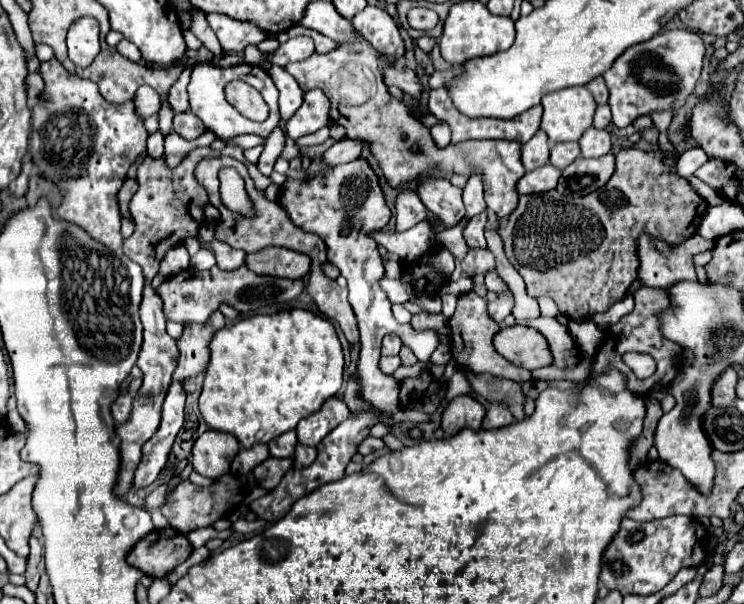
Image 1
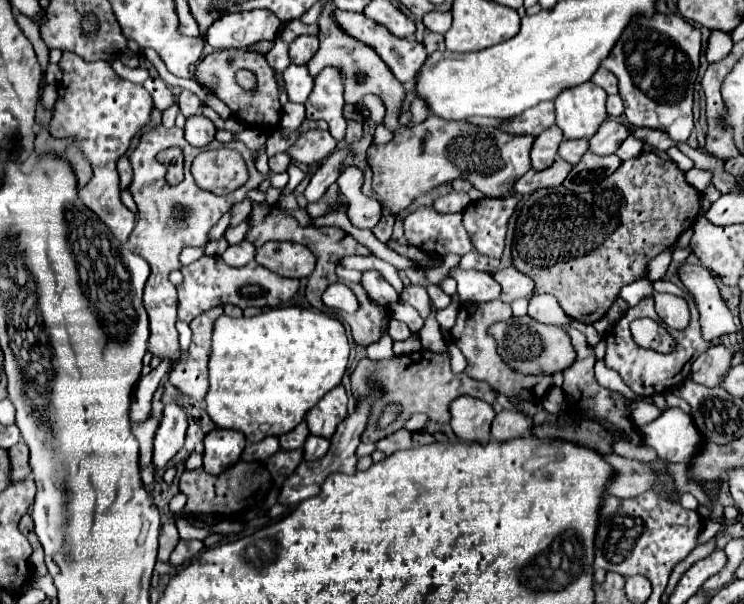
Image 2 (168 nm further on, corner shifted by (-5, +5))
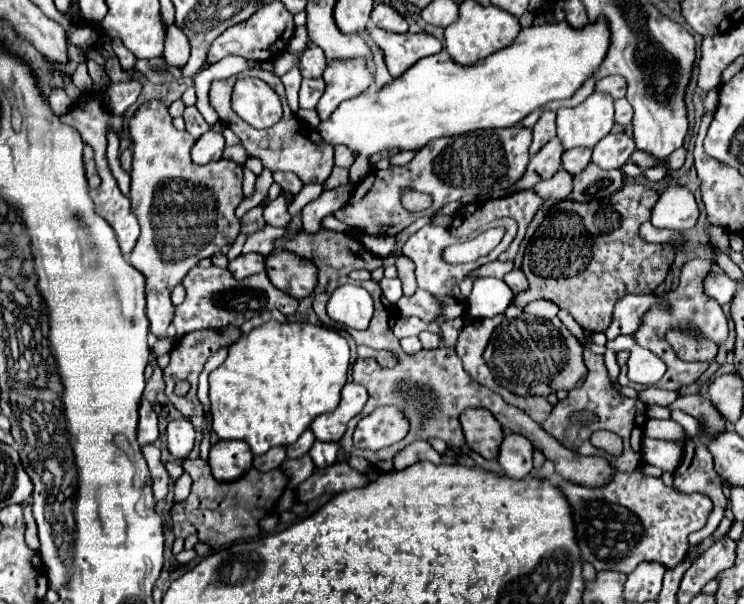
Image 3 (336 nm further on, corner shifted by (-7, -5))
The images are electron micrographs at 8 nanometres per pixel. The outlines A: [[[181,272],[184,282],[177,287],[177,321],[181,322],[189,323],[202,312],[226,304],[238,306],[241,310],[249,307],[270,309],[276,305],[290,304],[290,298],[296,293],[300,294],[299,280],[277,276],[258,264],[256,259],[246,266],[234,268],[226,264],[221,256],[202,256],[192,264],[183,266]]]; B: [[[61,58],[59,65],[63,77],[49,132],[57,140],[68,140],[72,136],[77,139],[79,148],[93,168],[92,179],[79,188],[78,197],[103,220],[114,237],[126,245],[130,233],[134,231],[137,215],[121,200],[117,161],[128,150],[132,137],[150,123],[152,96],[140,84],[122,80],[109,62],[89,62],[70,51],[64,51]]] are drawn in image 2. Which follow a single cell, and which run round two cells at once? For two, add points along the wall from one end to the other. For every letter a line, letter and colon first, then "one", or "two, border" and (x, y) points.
A: one
B: one

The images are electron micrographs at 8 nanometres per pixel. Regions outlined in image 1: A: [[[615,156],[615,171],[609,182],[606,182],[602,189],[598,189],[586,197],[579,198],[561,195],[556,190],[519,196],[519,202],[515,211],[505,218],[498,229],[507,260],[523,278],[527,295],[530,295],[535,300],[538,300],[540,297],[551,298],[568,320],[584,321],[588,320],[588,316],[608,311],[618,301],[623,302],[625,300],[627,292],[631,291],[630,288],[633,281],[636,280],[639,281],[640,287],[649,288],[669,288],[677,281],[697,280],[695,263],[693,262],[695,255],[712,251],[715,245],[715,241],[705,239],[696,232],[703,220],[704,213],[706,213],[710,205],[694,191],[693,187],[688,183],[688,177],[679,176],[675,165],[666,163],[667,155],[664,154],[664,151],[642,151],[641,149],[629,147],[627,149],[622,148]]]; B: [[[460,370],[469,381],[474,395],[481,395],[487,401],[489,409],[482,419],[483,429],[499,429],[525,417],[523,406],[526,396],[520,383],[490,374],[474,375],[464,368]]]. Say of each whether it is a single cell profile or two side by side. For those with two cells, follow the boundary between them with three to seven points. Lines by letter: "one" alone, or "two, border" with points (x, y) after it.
A: two, border (695, 233), (674, 244), (642, 232), (634, 245), (636, 279)
B: two, border (487, 404), (490, 402), (502, 402), (515, 419)

